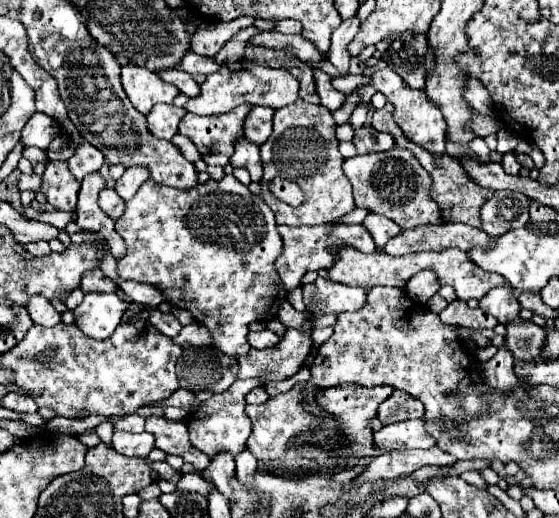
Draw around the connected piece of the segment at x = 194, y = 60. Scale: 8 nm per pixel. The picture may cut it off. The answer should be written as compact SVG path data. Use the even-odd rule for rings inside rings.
M187 52L187 56L183 56L183 60L179 62L179 68L183 72L189 72L191 76L197 76L197 74L213 74L213 72L217 72L219 64L215 64L207 56L199 56L195 52Z

